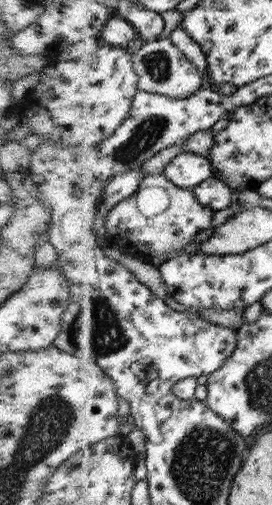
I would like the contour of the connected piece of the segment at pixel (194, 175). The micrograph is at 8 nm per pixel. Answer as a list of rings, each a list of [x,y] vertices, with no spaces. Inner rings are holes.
[[[189,151],[172,159],[163,173],[177,183],[177,186],[191,189],[215,176],[215,170],[213,159]]]

